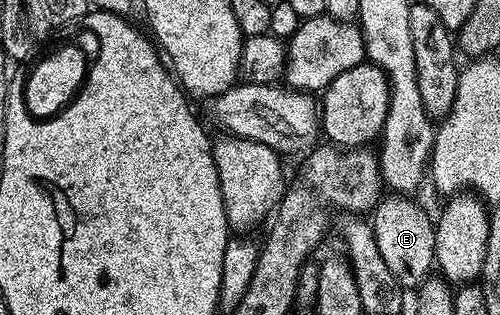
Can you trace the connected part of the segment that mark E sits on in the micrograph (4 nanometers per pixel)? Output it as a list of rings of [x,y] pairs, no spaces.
[[[384,196],[370,214],[370,223],[378,249],[390,272],[404,288],[419,288],[425,278],[433,273],[434,236],[436,228],[433,215],[428,215],[418,203],[408,196]]]

